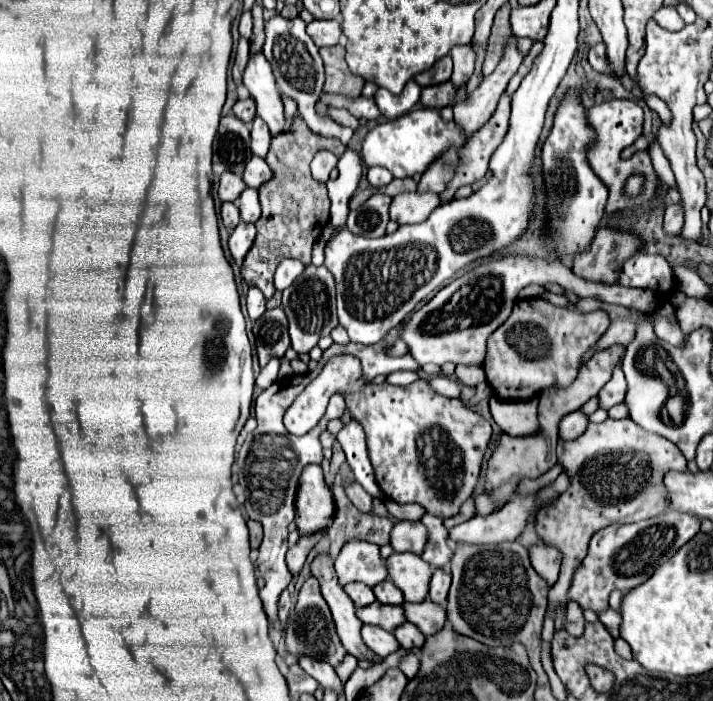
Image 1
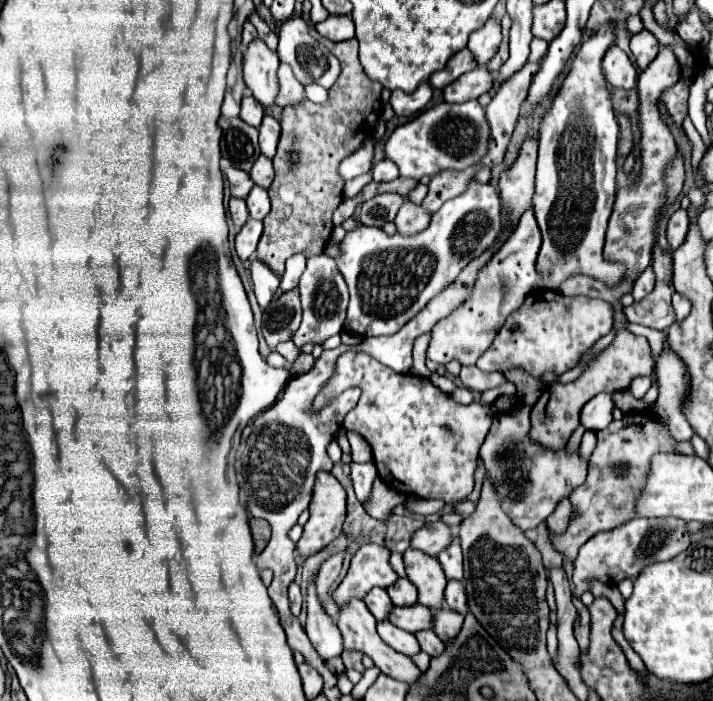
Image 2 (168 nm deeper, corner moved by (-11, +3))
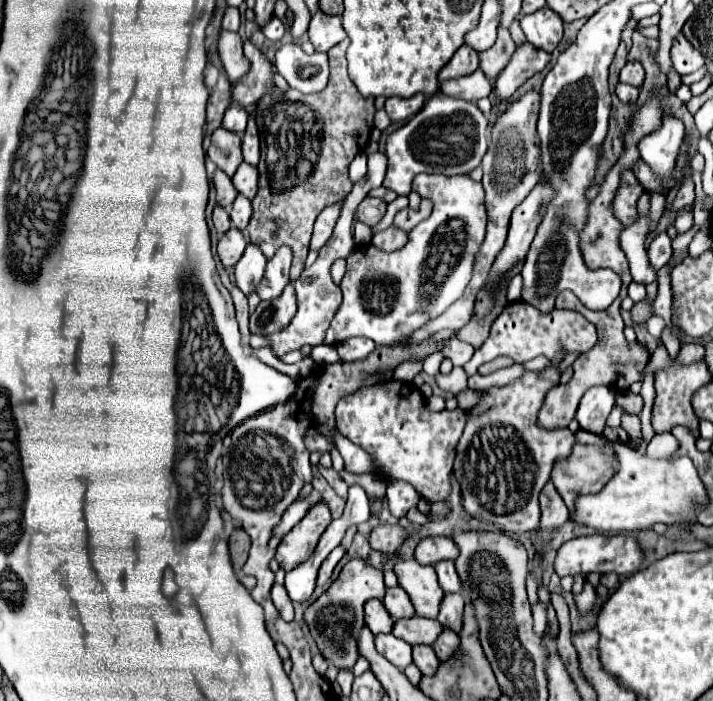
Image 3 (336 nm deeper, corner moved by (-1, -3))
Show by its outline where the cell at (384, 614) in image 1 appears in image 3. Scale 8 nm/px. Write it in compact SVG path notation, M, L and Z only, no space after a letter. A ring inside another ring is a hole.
M422 616L396 620L392 628L392 634L396 638L406 640L408 644L432 644L440 632L442 632L442 624L438 620L430 620Z

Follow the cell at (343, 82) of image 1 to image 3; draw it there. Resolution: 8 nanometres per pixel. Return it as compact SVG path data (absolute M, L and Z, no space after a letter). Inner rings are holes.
M345 38L340 44L336 44L332 50L328 50L330 60L330 82L328 86L318 94L300 94L298 90L270 90L262 102L256 106L256 122L258 130L262 132L262 160L258 164L260 172L260 190L256 198L252 200L254 214L248 224L250 242L258 244L262 254L270 260L274 252L280 246L288 246L294 252L292 262L292 278L298 278L304 270L312 226L316 216L330 204L344 200L352 192L352 182L348 180L348 166L354 160L358 152L364 152L370 140L372 120L374 120L374 98L362 96L348 75L348 62L346 51L350 44L349 38Z

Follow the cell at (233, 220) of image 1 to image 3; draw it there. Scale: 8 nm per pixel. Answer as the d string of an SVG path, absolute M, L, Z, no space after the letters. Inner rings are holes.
M216 206L214 208L214 214L212 214L212 220L214 220L214 226L218 230L218 234L224 234L228 232L228 228L232 226L232 220L230 220L230 214L222 208L222 206Z

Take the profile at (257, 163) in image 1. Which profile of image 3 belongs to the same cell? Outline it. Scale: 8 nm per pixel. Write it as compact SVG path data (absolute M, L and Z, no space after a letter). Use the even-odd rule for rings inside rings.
M242 162L238 166L238 172L232 176L232 182L240 194L244 194L252 200L258 192L258 168Z

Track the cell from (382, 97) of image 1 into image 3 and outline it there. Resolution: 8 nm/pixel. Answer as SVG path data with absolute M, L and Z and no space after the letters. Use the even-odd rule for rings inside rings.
M414 94L412 98L388 98L384 104L384 110L392 122L404 122L410 116L414 116L424 104L424 94Z

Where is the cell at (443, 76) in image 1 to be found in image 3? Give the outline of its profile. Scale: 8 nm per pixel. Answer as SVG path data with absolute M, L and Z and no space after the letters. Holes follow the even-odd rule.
M460 46L456 50L456 54L452 56L452 60L440 70L438 82L446 82L450 78L466 76L466 74L474 72L476 68L478 68L478 54L472 48L468 48L468 46Z

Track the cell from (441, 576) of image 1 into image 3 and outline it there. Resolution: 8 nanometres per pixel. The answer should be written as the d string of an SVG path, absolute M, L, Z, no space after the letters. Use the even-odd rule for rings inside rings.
M444 594L442 604L440 604L440 614L438 614L438 622L444 628L450 628L454 632L460 632L462 628L462 610L464 610L464 596L458 594Z

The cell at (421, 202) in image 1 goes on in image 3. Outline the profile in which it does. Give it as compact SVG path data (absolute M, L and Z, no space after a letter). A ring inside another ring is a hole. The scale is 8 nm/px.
M394 224L382 232L376 232L374 238L372 238L372 244L376 248L382 248L386 252L392 252L392 250L400 250L404 244L408 242L408 232L404 232L402 228L396 228Z

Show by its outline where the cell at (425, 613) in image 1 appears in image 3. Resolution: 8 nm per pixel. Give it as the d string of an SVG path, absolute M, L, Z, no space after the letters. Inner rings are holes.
M444 628L442 634L438 636L438 640L432 644L432 648L440 660L448 660L452 656L454 648L458 648L458 634L454 630Z

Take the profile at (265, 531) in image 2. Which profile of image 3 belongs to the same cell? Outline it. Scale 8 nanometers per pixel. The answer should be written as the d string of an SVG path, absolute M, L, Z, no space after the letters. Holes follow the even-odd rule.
M234 528L232 536L230 536L230 556L232 556L234 570L238 574L242 572L242 566L246 564L248 550L250 550L250 536L242 528Z

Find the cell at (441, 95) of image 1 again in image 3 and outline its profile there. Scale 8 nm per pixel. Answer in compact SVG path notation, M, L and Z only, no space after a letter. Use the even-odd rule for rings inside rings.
M476 70L468 76L462 76L456 80L446 80L446 84L440 84L440 92L444 92L446 96L452 96L452 98L476 102L480 98L490 96L492 86L490 86L490 80L480 70Z

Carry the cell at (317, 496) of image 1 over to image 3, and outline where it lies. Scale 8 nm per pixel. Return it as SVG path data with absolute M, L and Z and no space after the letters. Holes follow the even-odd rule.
M316 502L310 512L282 538L276 548L276 560L288 572L302 564L316 548L324 528L332 522L330 508L326 502Z

